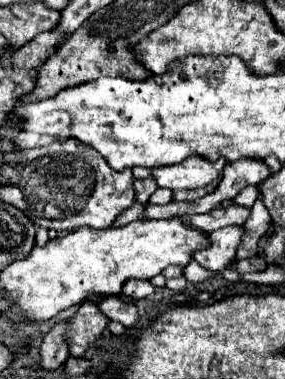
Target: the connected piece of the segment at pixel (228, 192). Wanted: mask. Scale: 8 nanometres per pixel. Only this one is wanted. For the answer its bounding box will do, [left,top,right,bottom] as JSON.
[145,158,269,218]

